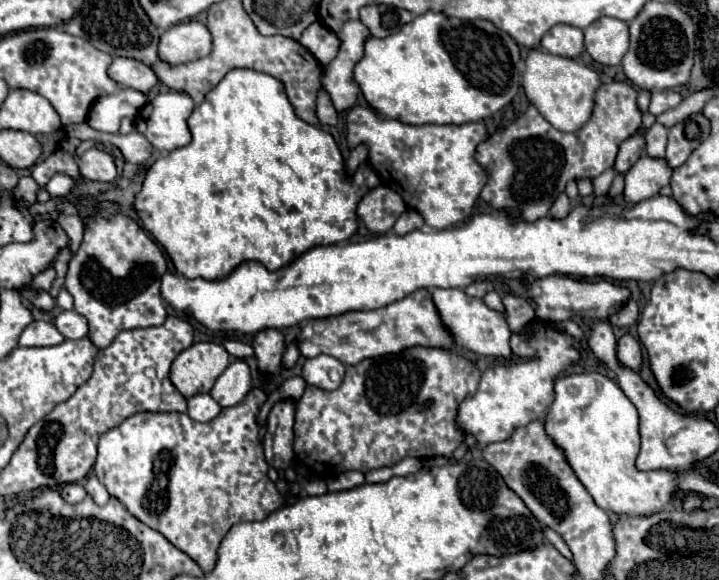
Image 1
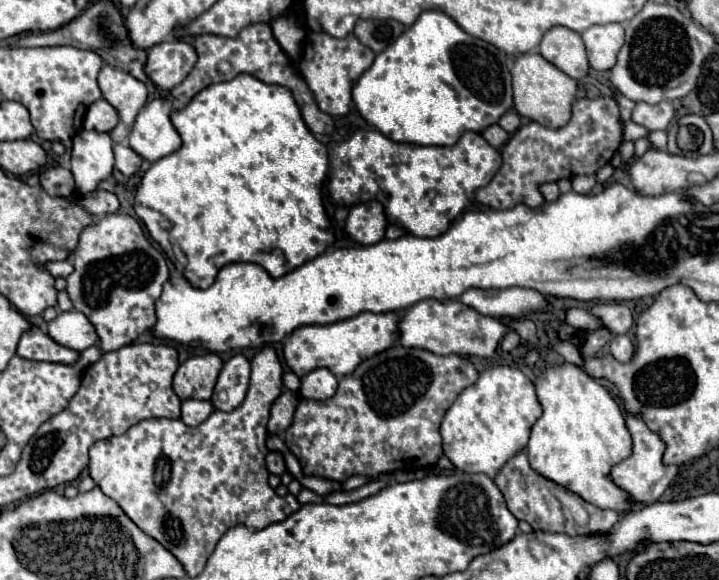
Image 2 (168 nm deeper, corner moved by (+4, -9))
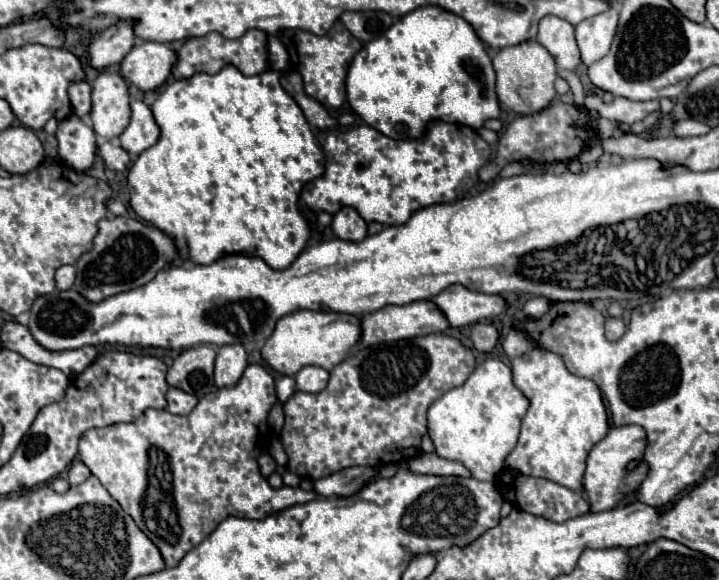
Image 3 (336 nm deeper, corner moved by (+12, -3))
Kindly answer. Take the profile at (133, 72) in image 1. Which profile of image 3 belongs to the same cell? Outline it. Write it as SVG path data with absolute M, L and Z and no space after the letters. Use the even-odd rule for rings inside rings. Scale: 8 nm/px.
M100 73L92 85L92 127L96 135L114 139L130 123L128 85L118 73Z

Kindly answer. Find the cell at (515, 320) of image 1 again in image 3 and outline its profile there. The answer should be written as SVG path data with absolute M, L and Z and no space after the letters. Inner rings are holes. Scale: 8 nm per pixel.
M476 323L472 327L472 333L470 333L470 339L474 343L474 349L482 351L482 353L488 353L494 349L494 345L498 343L498 331L494 325L490 323Z

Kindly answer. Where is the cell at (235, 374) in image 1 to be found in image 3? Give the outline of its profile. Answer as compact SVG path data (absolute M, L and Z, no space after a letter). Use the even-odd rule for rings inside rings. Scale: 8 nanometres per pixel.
M222 345L216 355L214 381L216 387L234 385L248 365L248 353L242 345Z

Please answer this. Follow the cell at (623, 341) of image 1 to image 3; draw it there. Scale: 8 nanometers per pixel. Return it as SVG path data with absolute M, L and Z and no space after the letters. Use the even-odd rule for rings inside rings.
M608 317L606 319L606 337L610 341L620 339L624 335L624 331L626 331L626 325L624 325L624 321L620 317Z

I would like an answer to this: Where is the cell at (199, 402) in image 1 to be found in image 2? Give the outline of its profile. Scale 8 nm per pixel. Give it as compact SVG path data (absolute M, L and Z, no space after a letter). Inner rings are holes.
M196 399L182 401L182 421L190 427L196 427L202 421L206 421L212 411L214 407L210 401L196 401Z

